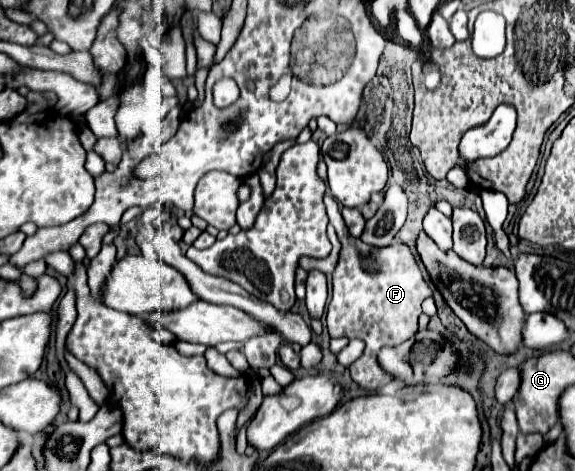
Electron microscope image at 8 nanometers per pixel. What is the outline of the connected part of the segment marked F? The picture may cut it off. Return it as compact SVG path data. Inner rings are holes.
M332 195L324 197L330 225L342 243L340 261L332 273L332 301L326 313L326 327L330 335L342 335L348 339L362 339L366 349L362 357L348 367L350 377L366 391L378 391L394 377L386 373L378 363L378 351L382 347L398 347L418 331L418 317L422 313L422 301L432 297L432 289L424 281L416 255L404 243L390 247L372 247L348 233L348 227L340 215L340 207Z

